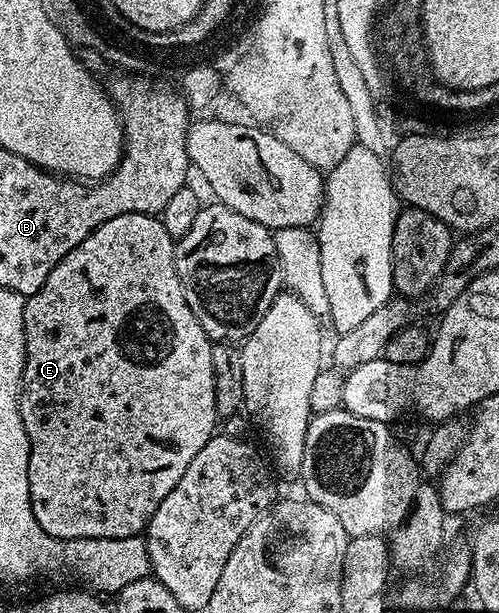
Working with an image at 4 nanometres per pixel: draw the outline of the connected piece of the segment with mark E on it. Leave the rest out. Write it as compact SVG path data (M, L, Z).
M126 213L122 217L114 217L114 221L106 221L106 225L94 229L94 233L90 233L90 237L86 237L86 241L82 241L82 245L78 245L70 253L66 253L66 257L62 257L62 261L58 261L58 265L54 265L50 277L46 277L46 285L42 285L42 289L38 289L38 293L27 296L24 305L24 336L26 337L26 349L24 350L24 376L20 382L20 416L30 445L30 461L28 462L30 505L34 509L34 517L38 521L38 525L42 525L42 529L46 529L46 533L50 537L58 537L59 539L97 539L98 537L117 539L118 537L140 535L147 528L154 509L158 509L158 505L162 505L166 493L170 493L170 489L174 489L174 485L178 485L178 481L182 481L182 473L186 473L186 465L190 465L190 461L194 461L194 457L198 457L198 449L202 449L202 445L206 445L206 441L210 441L218 431L218 427L216 427L218 416L214 405L213 340L209 339L208 334L202 329L202 325L198 325L198 317L194 317L190 305L186 305L186 293L182 289L182 281L178 277L178 269L176 268L176 245L172 235L166 233L166 229L160 224L159 218L155 215L143 215L142 213Z

